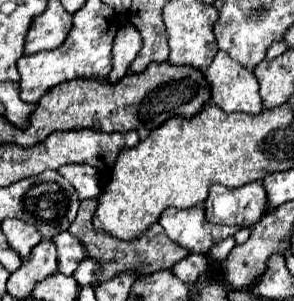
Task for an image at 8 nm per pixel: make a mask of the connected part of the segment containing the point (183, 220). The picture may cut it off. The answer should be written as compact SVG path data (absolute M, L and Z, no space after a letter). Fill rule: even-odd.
M199 205L189 209L167 209L163 211L159 223L175 243L189 249L189 253L201 255L209 255L209 249L217 245L217 241L223 241L239 231L239 227L209 223L205 219L205 209Z

